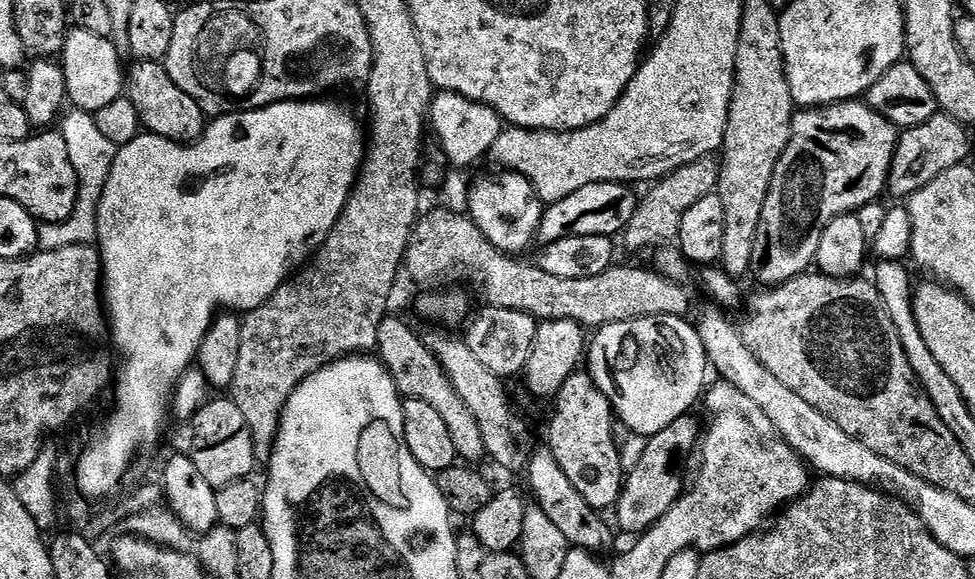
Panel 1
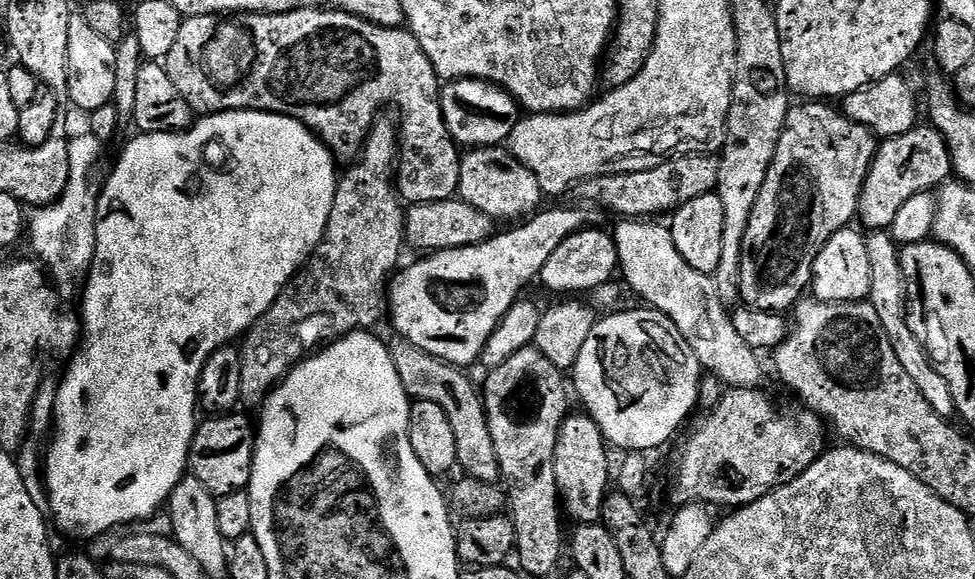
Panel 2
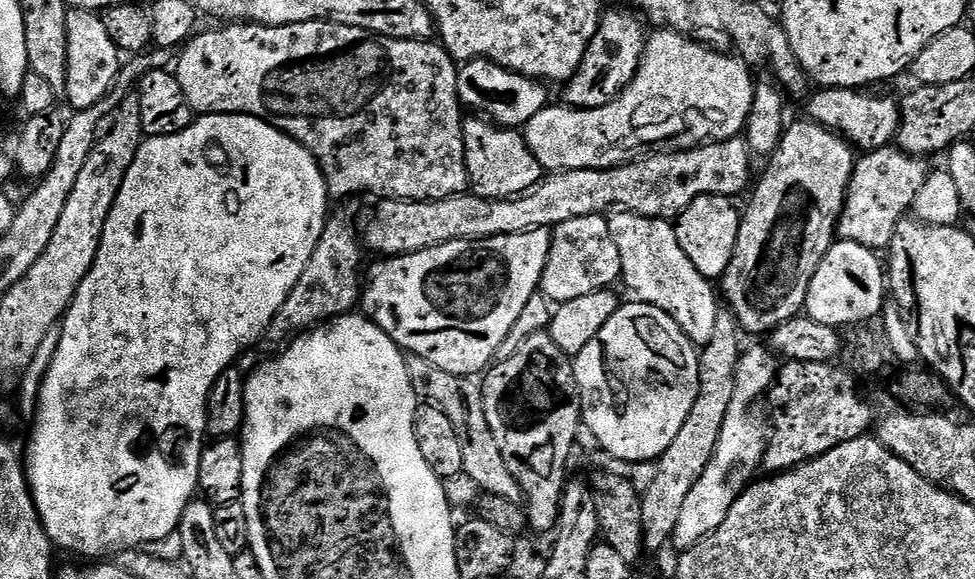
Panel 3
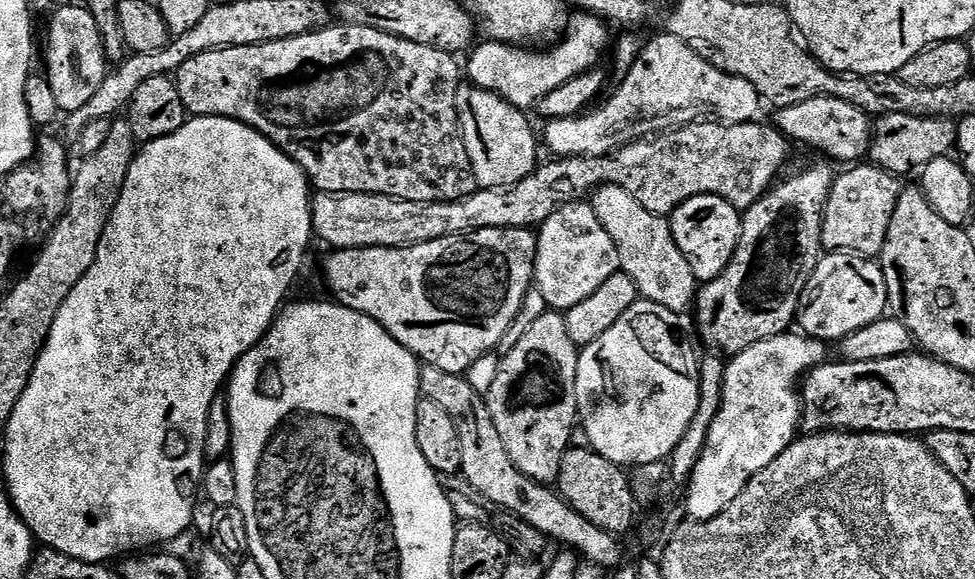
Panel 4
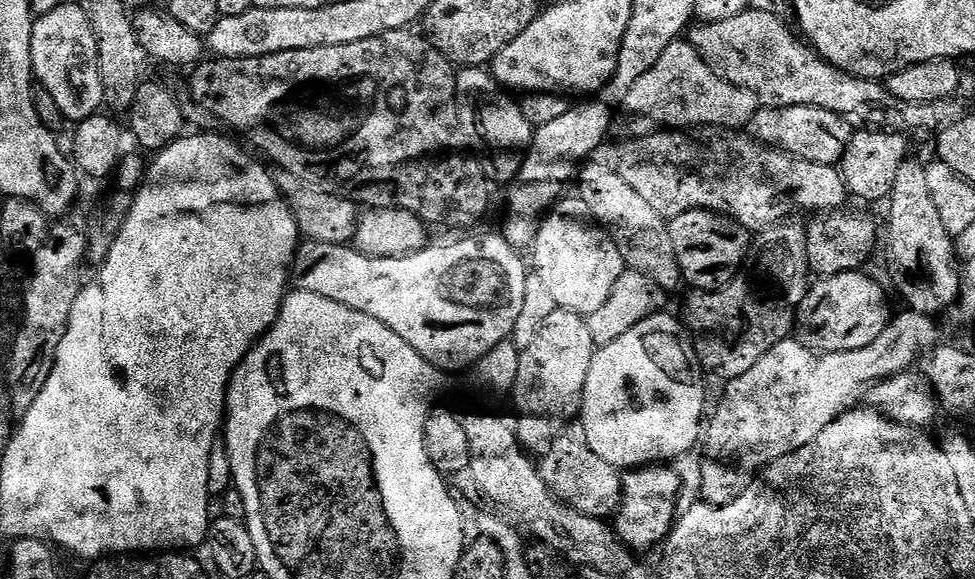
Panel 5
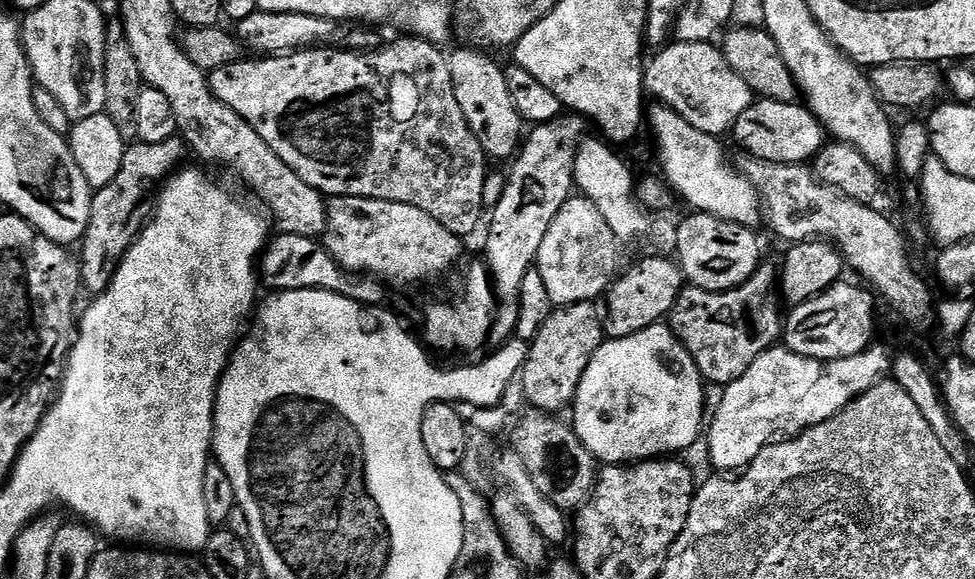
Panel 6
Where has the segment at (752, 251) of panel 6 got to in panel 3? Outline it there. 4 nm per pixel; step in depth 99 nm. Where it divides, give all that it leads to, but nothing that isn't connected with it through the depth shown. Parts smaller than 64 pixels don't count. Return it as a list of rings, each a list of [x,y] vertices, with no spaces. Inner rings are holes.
[[[700,196],[675,221],[678,246],[694,262],[698,274],[716,282],[723,277],[730,266],[730,258],[734,254],[734,246],[738,242],[741,209],[735,208],[733,201],[726,196]]]

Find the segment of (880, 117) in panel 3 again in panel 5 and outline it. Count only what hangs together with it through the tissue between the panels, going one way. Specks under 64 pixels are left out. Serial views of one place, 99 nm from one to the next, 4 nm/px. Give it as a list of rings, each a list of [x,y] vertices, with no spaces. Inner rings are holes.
[[[786,106],[785,108],[757,107],[750,125],[751,135],[771,148],[781,148],[784,152],[810,162],[839,165],[840,158],[848,145],[850,125],[843,116],[834,114],[818,106]]]

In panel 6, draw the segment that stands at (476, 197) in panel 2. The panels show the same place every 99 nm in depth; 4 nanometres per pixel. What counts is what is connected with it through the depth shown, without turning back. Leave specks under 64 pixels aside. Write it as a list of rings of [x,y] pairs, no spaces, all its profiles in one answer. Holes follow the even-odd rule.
[[[460,46],[456,53],[448,56],[450,78],[454,82],[454,98],[462,106],[462,114],[470,130],[478,138],[485,157],[493,161],[511,161],[517,155],[522,144],[522,121],[514,102],[510,98],[510,89],[506,87],[504,68],[491,60],[489,53],[472,46]]]

